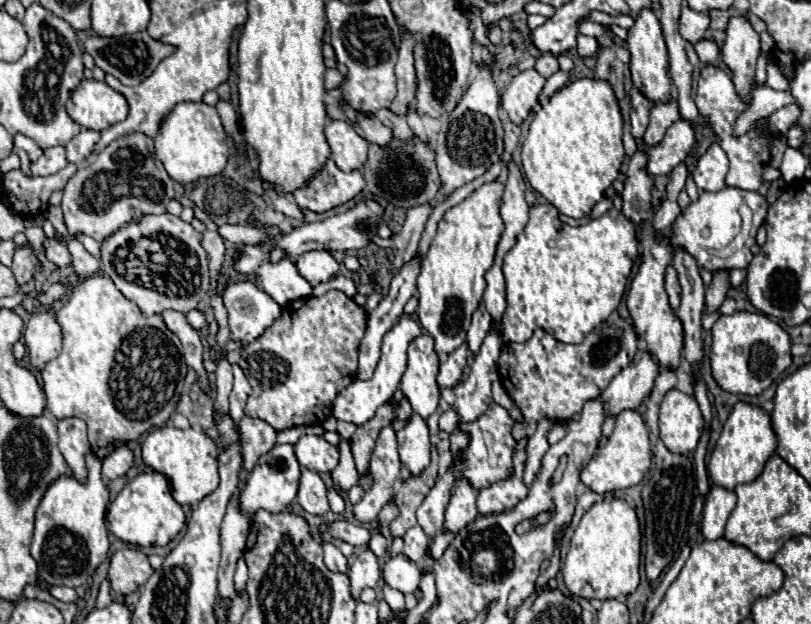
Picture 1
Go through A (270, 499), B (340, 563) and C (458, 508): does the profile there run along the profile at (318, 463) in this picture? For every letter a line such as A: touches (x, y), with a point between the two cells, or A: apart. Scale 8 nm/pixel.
A: touches (296, 457)
B: apart
C: apart

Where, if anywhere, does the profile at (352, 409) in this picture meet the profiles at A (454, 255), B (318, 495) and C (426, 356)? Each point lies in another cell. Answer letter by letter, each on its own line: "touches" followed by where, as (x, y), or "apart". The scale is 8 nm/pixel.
A: touches (419, 323)
B: apart
C: touches (407, 358)

